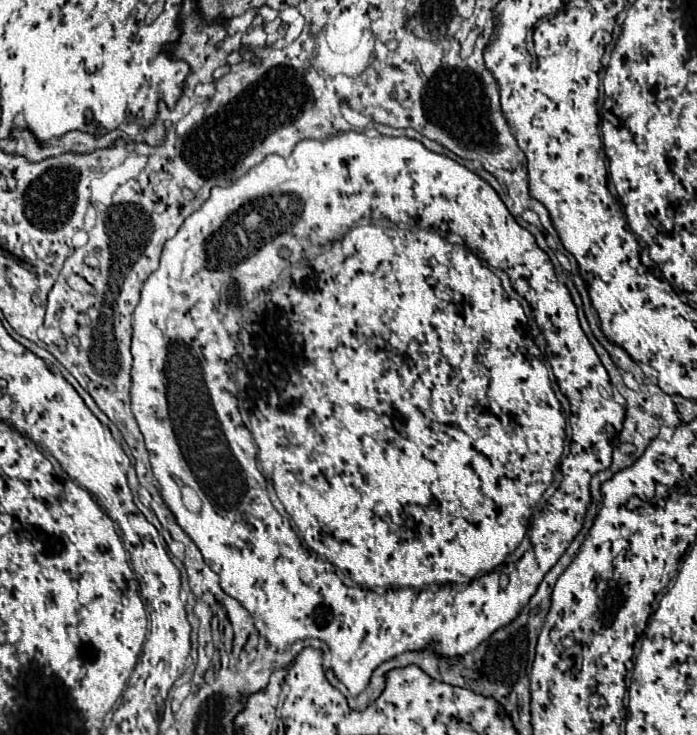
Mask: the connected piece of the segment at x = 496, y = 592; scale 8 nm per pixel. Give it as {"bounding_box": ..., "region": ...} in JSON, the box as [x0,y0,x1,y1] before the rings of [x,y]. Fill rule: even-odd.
{"bounding_box":[131,131,625,697],"region":[[[339,131],[339,133],[331,135],[331,137],[327,137],[325,141],[319,141],[319,139],[303,139],[303,141],[299,141],[299,143],[295,145],[295,149],[293,149],[293,153],[291,153],[289,157],[267,155],[259,165],[251,167],[243,177],[239,177],[239,179],[233,181],[231,185],[227,185],[227,187],[213,187],[213,189],[211,189],[211,197],[209,197],[193,215],[189,215],[189,217],[185,219],[185,223],[181,225],[181,229],[177,231],[177,235],[165,243],[157,271],[153,271],[153,273],[145,279],[145,283],[143,283],[141,299],[139,299],[139,303],[137,303],[137,307],[135,307],[135,313],[133,313],[131,355],[133,355],[133,363],[131,363],[131,409],[133,409],[133,415],[135,415],[135,419],[137,419],[137,425],[139,425],[141,433],[143,433],[143,437],[145,437],[145,447],[147,447],[147,451],[149,451],[149,463],[151,463],[153,475],[155,475],[155,479],[157,479],[157,483],[159,483],[161,497],[163,497],[165,505],[169,507],[169,511],[173,513],[175,521],[179,523],[179,527],[183,527],[183,531],[185,531],[185,533],[193,539],[193,543],[199,547],[199,551],[201,551],[205,563],[219,575],[219,579],[221,579],[221,581],[219,581],[219,587],[221,587],[229,597],[237,599],[237,601],[249,611],[249,615],[253,617],[253,623],[255,623],[259,635],[267,641],[267,645],[271,645],[275,651],[281,653],[281,651],[287,651],[295,641],[303,641],[305,637],[315,637],[315,639],[325,641],[325,643],[329,645],[329,649],[331,649],[331,655],[333,655],[333,659],[331,659],[333,673],[335,673],[335,677],[349,689],[349,693],[351,693],[353,697],[357,697],[361,691],[367,689],[369,679],[371,679],[371,673],[373,673],[381,663],[391,661],[391,659],[395,659],[397,655],[401,655],[401,653],[405,653],[405,651],[433,651],[433,653],[435,653],[437,657],[441,657],[441,659],[463,657],[463,655],[475,651],[475,647],[477,647],[479,643],[487,641],[495,631],[507,627],[507,625],[521,613],[521,609],[523,609],[523,607],[529,603],[529,599],[535,595],[535,591],[537,591],[541,579],[545,577],[545,573],[559,561],[559,557],[567,551],[567,547],[571,545],[571,541],[575,539],[575,535],[581,531],[583,519],[585,519],[585,513],[587,513],[587,507],[591,505],[589,481],[591,481],[591,477],[593,477],[595,473],[599,473],[599,471],[603,471],[603,469],[607,469],[607,467],[611,465],[611,455],[613,455],[613,449],[615,449],[615,443],[617,443],[617,435],[615,435],[615,433],[619,433],[619,429],[623,427],[623,419],[625,419],[625,407],[623,407],[621,403],[613,401],[613,395],[611,395],[611,393],[613,393],[613,387],[611,387],[609,375],[607,375],[607,371],[605,371],[603,363],[599,361],[599,357],[597,357],[593,345],[589,343],[587,335],[583,333],[583,329],[581,329],[581,325],[579,325],[577,309],[575,309],[575,303],[573,303],[573,299],[571,299],[571,295],[569,295],[569,289],[555,277],[555,271],[553,271],[553,267],[551,267],[551,259],[547,257],[547,253],[545,253],[543,249],[537,247],[535,237],[515,221],[515,217],[507,211],[507,207],[505,207],[503,201],[499,199],[497,191],[495,191],[487,181],[483,181],[479,175],[475,175],[475,173],[469,171],[467,167],[459,165],[457,161],[449,159],[447,155],[433,153],[433,151],[429,151],[423,143],[419,143],[419,141],[415,141],[415,139],[407,139],[407,137],[387,137],[387,135],[367,137],[365,133],[357,133],[357,131]],[[365,217],[369,217],[371,221],[379,221],[379,219],[373,219],[373,217],[387,217],[387,221],[399,223],[399,225],[403,225],[403,227],[399,227],[399,225],[385,227],[385,225],[375,225],[375,223],[363,225],[363,227],[353,227],[353,223],[357,223],[357,221],[361,221],[361,219],[365,219]],[[405,227],[423,227],[423,229],[435,229],[435,231],[423,231],[423,229],[421,229],[421,231],[411,231],[411,229],[405,229]],[[243,231],[247,233],[247,237],[249,237],[251,241],[243,241]],[[439,233],[457,233],[457,235],[461,235],[461,239],[463,239],[463,243],[465,243],[467,247],[457,245],[457,243],[449,243],[449,241],[445,239],[445,235],[439,235]],[[477,255],[479,255],[489,267],[503,269],[503,271],[509,275],[509,279],[511,279],[515,291],[529,301],[529,305],[531,305],[531,309],[533,309],[533,315],[535,315],[535,321],[537,321],[537,325],[539,325],[539,331],[541,331],[541,335],[547,339],[547,355],[549,355],[549,363],[551,363],[551,367],[553,367],[553,373],[555,373],[555,377],[557,377],[559,391],[561,391],[561,393],[569,399],[569,403],[571,403],[569,423],[571,423],[573,435],[571,435],[569,455],[561,461],[563,481],[561,481],[559,489],[555,491],[555,495],[549,499],[549,503],[543,503],[537,513],[535,513],[535,507],[537,507],[539,499],[543,497],[545,489],[553,483],[555,471],[557,471],[557,467],[559,467],[559,459],[561,459],[561,455],[563,455],[567,415],[565,415],[565,411],[563,411],[563,407],[561,407],[561,403],[559,403],[559,399],[557,399],[557,395],[555,395],[555,391],[553,391],[553,387],[551,387],[549,367],[543,363],[545,357],[543,357],[543,353],[539,351],[539,347],[535,345],[535,337],[533,337],[531,331],[529,331],[529,319],[527,319],[527,315],[525,315],[521,303],[519,303],[517,299],[511,299],[511,297],[505,293],[505,289],[501,287],[499,277],[497,277]],[[241,297],[251,299],[251,303],[247,303],[247,311],[243,311],[243,327],[239,329],[239,321],[241,321],[239,303],[241,303]],[[235,345],[237,345],[237,361],[231,363],[231,367],[233,367],[231,377],[235,379],[235,383],[237,383],[237,387],[239,387],[237,399],[239,399],[241,415],[243,415],[243,407],[247,407],[247,415],[249,415],[247,427],[249,427],[249,429],[247,429],[247,427],[243,425],[243,421],[241,421],[241,415],[239,415],[239,409],[237,409],[237,399],[235,399],[237,387],[235,387],[235,383],[231,383],[231,377],[229,377],[229,359],[235,359]],[[601,387],[607,389],[607,397],[601,393]],[[253,441],[255,441],[255,445],[257,445],[259,465],[261,465],[265,477],[271,479],[277,499],[283,503],[285,511],[287,511],[287,513],[291,515],[291,519],[295,521],[303,543],[305,543],[309,549],[313,549],[319,557],[317,557],[313,551],[307,551],[307,547],[303,547],[303,543],[299,543],[299,535],[295,535],[295,531],[293,531],[293,527],[291,527],[291,519],[281,517],[281,515],[275,511],[275,507],[271,505],[269,495],[267,495],[267,481],[265,481],[265,477],[261,475],[261,471],[259,471],[259,467],[257,467],[257,461],[255,461],[255,445],[253,445]],[[181,485],[191,487],[191,489],[199,495],[199,499],[201,499],[201,503],[203,503],[203,507],[201,507],[199,513],[191,513],[191,511],[183,505]],[[533,513],[535,513],[535,523],[533,523],[531,535],[529,535],[529,539],[531,539],[531,549],[525,553],[525,557],[521,557],[521,559],[515,561],[513,565],[507,565],[509,555],[519,547],[519,543],[521,543],[523,537],[527,535],[529,523],[531,523],[531,519],[533,519]],[[331,563],[333,563],[337,569],[341,569],[349,579],[353,579],[357,585],[361,585],[363,589],[361,589],[361,587],[347,587],[347,585],[335,575],[335,569],[333,569]],[[375,587],[387,587],[387,589],[399,589],[399,591],[387,591],[385,595],[377,595],[377,593],[373,593],[373,591],[367,591],[367,589],[375,589]]]}

